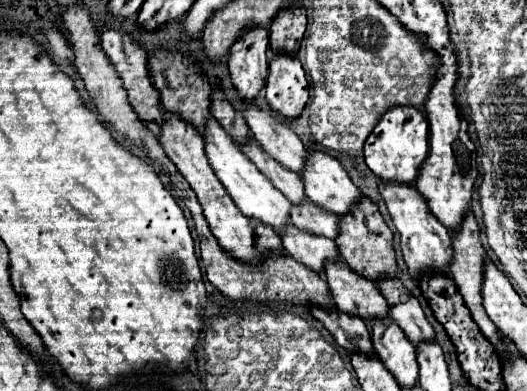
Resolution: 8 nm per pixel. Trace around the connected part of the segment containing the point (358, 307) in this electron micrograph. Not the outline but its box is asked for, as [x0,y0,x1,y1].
[324,261,388,321]

